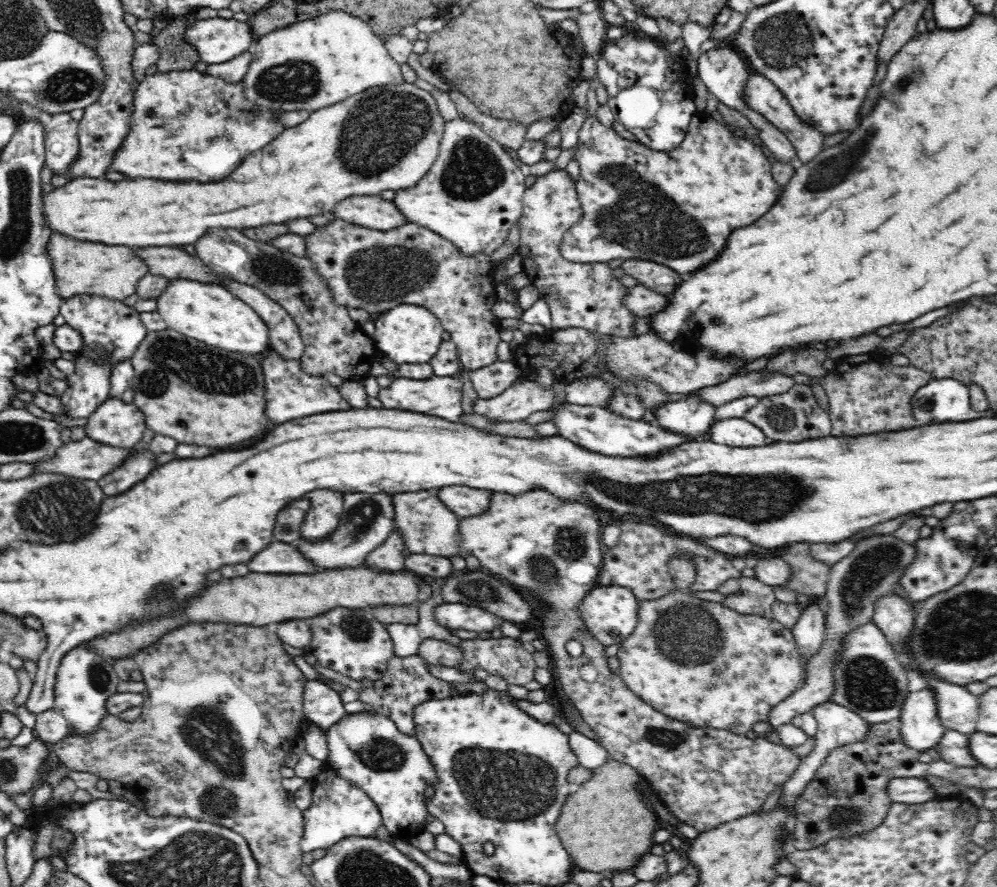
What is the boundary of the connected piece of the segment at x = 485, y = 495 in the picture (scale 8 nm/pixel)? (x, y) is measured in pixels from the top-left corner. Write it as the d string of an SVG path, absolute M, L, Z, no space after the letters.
M454 485L438 489L440 503L446 505L448 510L456 516L476 516L482 514L488 508L490 492L488 490L476 490L467 486Z

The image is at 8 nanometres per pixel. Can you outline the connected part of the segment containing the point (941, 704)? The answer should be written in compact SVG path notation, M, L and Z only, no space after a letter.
M928 681L929 687L937 696L938 716L944 730L952 729L962 734L972 734L976 732L976 721L979 716L979 699L976 695L971 694L964 685L955 685L944 681Z

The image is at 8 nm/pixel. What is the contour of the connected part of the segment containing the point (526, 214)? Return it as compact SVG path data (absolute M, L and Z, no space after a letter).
M565 170L538 176L536 183L524 192L523 201L518 254L527 277L538 288L540 298L551 311L551 328L582 328L593 333L634 337L632 324L635 315L622 303L627 288L612 277L606 263L582 264L562 256L561 239L573 224L580 222L582 216L572 178Z

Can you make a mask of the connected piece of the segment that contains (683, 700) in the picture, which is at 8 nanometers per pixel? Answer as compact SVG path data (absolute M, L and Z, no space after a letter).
M678 584L678 586L675 586L674 591L662 596L660 599L639 602L637 624L631 634L624 637L619 643L616 657L620 661L620 670L617 672L620 679L624 681L624 684L628 686L628 689L634 695L638 696L645 703L648 703L652 708L655 708L659 713L665 714L674 720L688 723L693 727L724 729L737 735L744 735L749 730L752 730L752 726L756 722L766 722L768 720L768 712L798 688L800 678L804 678L802 671L805 671L804 662L801 661L799 653L796 650L792 630L786 628L780 622L774 620L774 618L768 619L756 615L740 614L718 602L701 600L694 596L692 588L688 588L684 584Z

